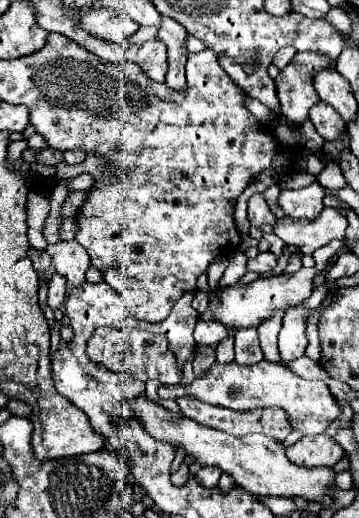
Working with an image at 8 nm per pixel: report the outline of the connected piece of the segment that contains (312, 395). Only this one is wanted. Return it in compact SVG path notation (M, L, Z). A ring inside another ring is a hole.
M262 360L252 366L240 366L236 362L232 364L214 364L204 376L194 378L192 384L188 386L160 386L158 388L158 398L180 398L184 394L190 394L202 402L230 408L230 410L254 410L254 408L270 408L278 406L284 408L290 414L292 424L296 430L300 430L306 436L322 434L332 420L338 418L340 408L336 406L334 396L330 394L328 386L322 380L304 380L296 376L290 368L282 364L274 364L268 360Z

